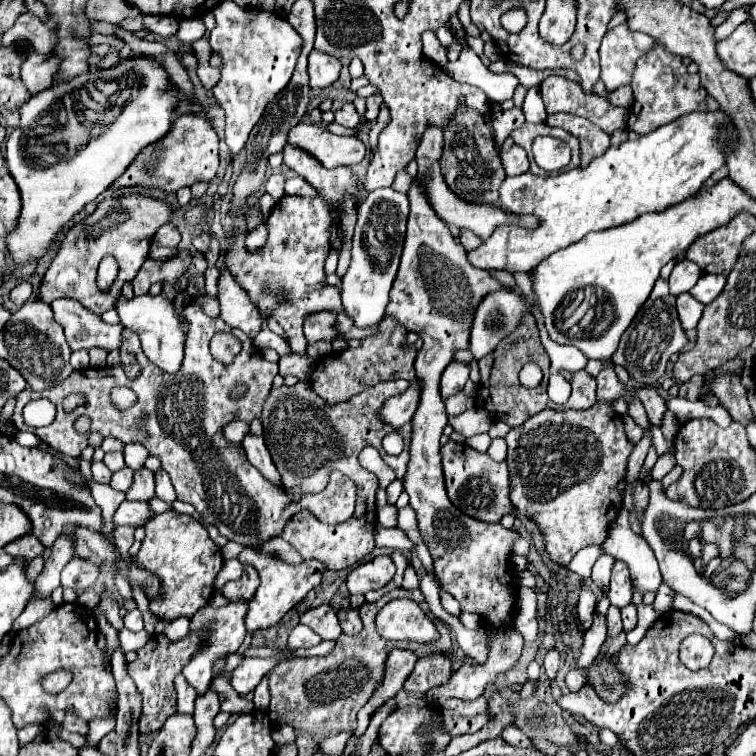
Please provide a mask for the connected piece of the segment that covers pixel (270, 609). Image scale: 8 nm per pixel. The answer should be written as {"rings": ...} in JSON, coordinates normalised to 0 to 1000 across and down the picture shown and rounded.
{"rings":[[[320,726],[312,737],[323,747],[336,747],[344,763],[344,776],[339,779],[336,790],[331,792],[331,806],[325,808],[325,835],[333,840],[336,835],[362,829],[373,821],[373,816],[399,795],[410,779],[415,779],[429,758],[429,747],[423,742],[402,742],[397,747],[376,747],[376,742],[354,734],[354,731],[336,731],[333,726]]]}

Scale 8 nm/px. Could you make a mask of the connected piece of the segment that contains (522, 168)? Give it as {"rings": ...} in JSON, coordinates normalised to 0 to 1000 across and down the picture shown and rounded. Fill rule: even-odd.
{"rings":[[[677,192],[672,200],[664,200],[661,208],[664,208],[664,221],[672,231],[690,231],[698,226],[698,208],[690,194]]]}

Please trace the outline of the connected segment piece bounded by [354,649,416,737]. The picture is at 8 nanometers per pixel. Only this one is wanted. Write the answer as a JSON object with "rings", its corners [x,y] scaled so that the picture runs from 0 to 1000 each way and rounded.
{"rings":[[[521,858],[513,869],[511,877],[511,896],[508,903],[503,906],[503,911],[497,911],[497,917],[489,922],[489,927],[474,940],[474,962],[468,967],[468,975],[479,975],[481,967],[489,959],[489,948],[495,946],[495,940],[500,935],[505,935],[513,925],[519,925],[534,906],[534,898],[542,893],[542,888],[550,880],[550,866],[545,866],[545,861],[532,861],[532,858]]]}

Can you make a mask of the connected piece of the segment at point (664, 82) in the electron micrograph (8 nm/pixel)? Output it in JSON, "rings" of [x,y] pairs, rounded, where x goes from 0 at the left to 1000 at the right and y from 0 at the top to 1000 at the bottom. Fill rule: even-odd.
{"rings":[[[865,57],[860,70],[849,73],[841,83],[839,99],[836,99],[836,115],[839,115],[839,139],[831,147],[831,171],[854,179],[873,165],[881,165],[907,149],[918,147],[937,147],[934,142],[934,118],[929,118],[926,102],[913,99],[907,89],[902,86],[902,78],[886,67],[878,65],[876,57]],[[844,136],[844,147],[841,147]]]}

